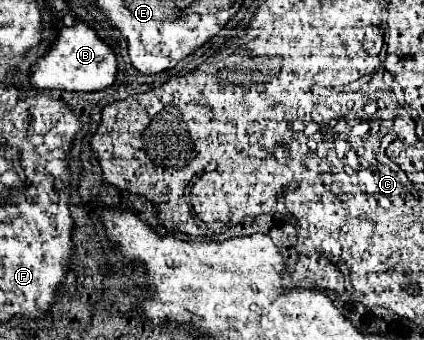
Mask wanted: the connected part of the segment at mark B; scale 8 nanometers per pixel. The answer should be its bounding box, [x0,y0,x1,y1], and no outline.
[30,22,116,90]

